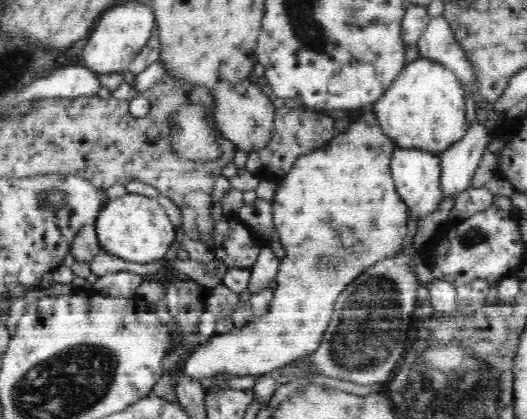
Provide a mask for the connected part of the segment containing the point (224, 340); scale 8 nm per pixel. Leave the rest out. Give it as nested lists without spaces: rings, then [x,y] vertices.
[[[372,106],[370,110],[364,108],[360,118],[351,122],[347,132],[336,134],[324,150],[314,150],[300,156],[285,178],[278,180],[276,195],[271,203],[272,216],[285,256],[280,260],[274,280],[277,287],[273,289],[270,308],[266,314],[254,317],[243,328],[234,328],[229,334],[215,334],[192,348],[182,368],[169,374],[174,388],[182,375],[202,382],[211,381],[218,374],[259,377],[314,352],[321,345],[330,325],[338,295],[375,262],[402,248],[408,230],[409,206],[397,194],[391,173],[391,158],[397,144],[383,132]]]

